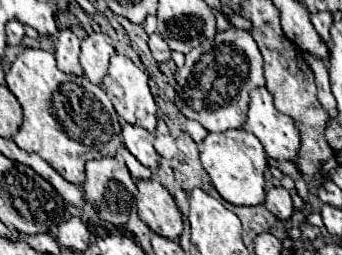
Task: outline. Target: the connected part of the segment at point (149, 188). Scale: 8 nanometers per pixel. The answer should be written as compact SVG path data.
M136 181L138 215L158 235L178 239L182 233L182 213L178 211L172 195L156 181Z

